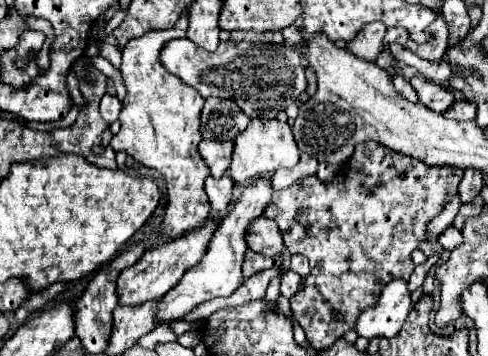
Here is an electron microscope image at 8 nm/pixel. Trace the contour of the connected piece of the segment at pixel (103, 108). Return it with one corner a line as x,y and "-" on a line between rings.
112,94
102,96
102,100
100,100
100,114
102,114
102,118
104,118
108,124
114,122
114,120
118,120
120,108
122,108
122,104
120,104
120,100
118,100
116,96
112,96

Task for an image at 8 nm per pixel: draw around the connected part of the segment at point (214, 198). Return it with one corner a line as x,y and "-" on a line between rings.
208,176
206,180
206,194
210,196
210,204
216,212
224,212
228,210
230,202
232,202
232,180
228,176
222,176
220,180

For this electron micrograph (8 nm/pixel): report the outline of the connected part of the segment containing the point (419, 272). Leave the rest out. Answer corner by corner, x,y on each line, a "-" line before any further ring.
434,255
434,258
428,258
424,264
416,266
416,270
412,272
412,276
410,276
410,280
408,280
408,290
410,290
410,292
414,292
416,288
420,288
420,286
422,286
422,282
424,282
426,274
430,272
430,268
436,264
436,260
438,259
439,257

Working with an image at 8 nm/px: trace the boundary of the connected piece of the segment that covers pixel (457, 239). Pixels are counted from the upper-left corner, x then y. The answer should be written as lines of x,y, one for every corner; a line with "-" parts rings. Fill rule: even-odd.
450,226
450,228
446,228
442,234
440,234
440,244
446,251
452,251
454,248
458,246
458,244
462,244
462,234
454,228
454,226

